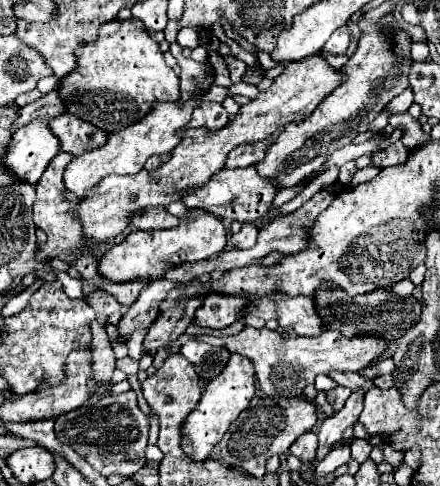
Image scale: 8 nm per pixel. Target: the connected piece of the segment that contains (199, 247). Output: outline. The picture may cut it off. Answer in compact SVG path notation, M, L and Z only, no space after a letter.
M189 210L187 216L181 218L181 224L171 230L153 230L153 232L143 232L143 230L133 230L123 242L115 244L109 248L101 258L99 258L99 274L103 278L109 278L109 282L133 282L133 280L159 280L165 276L165 272L177 264L185 262L199 262L207 260L215 254L219 254L227 244L227 230L219 218L213 218L213 214L205 210Z

